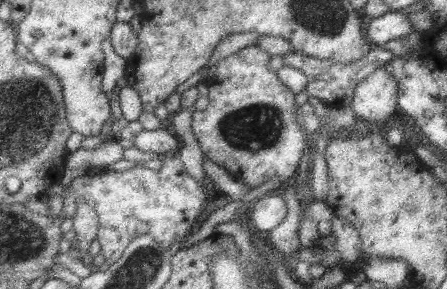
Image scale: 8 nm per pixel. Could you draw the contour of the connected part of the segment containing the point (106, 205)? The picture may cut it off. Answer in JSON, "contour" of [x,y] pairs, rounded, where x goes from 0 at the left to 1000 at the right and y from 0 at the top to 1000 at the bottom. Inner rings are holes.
{"contour":[[[398,540],[369,543],[351,592],[313,567],[271,595],[224,581],[163,616],[145,647],[139,675],[141,758],[161,761],[174,696],[204,713],[219,754],[215,824],[224,872],[233,886],[233,907],[246,917],[306,817],[331,810],[369,862],[394,834],[414,830],[445,734],[461,730],[450,720],[470,720],[472,692],[463,671],[468,664],[450,630],[409,585]]]}

